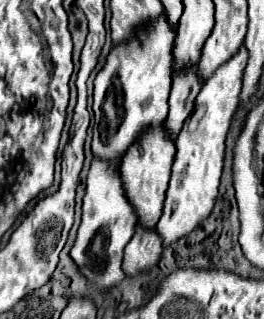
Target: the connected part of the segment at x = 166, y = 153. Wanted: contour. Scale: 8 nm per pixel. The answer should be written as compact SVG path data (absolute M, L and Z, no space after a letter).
M164 126L162 128L152 128L150 132L146 132L146 136L142 134L140 140L130 146L130 150L126 152L122 166L120 166L120 176L122 176L122 186L124 186L124 194L130 202L130 206L134 208L136 214L136 222L142 228L154 230L156 222L160 220L162 214L162 202L164 202L164 194L168 188L168 180L170 180L170 168L172 168L172 160L174 160L174 142L168 140Z

